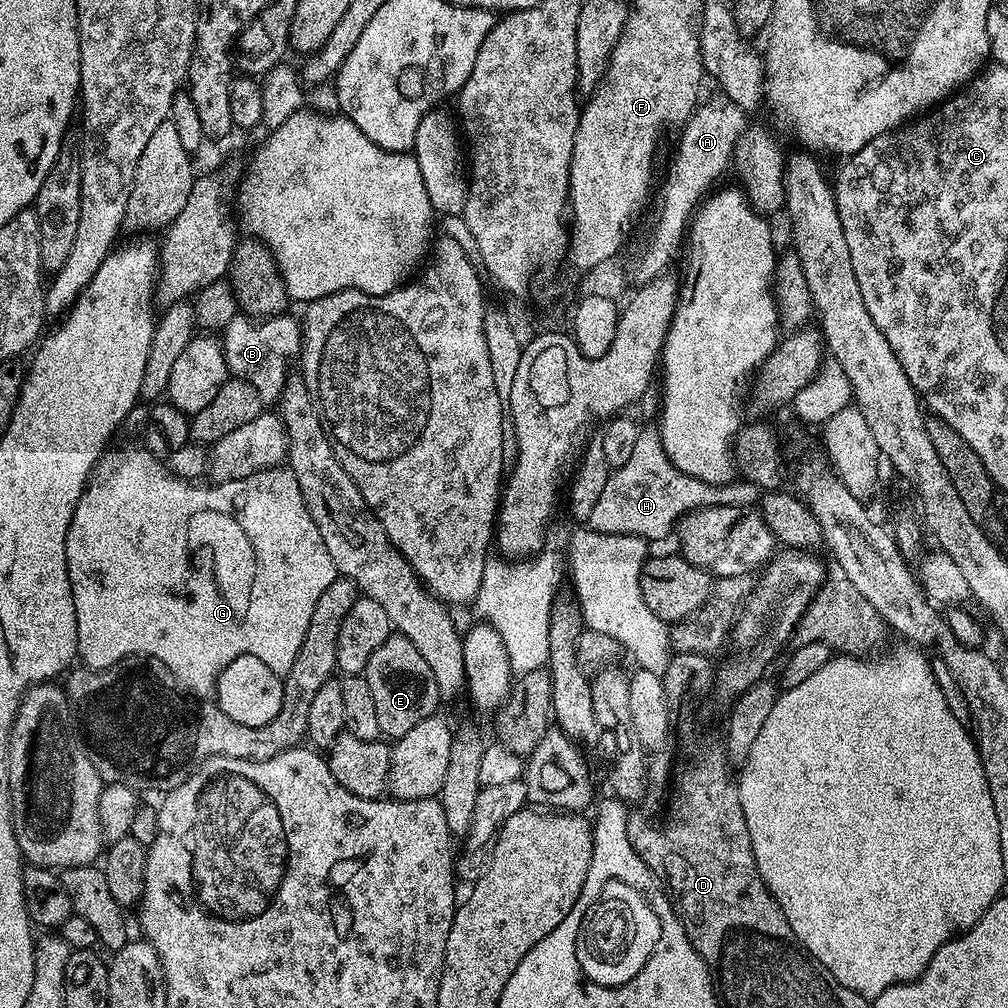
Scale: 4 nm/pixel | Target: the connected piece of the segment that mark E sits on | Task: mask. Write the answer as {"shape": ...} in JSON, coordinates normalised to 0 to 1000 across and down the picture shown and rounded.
{"shape":[[[390,629],[367,649],[367,657],[363,657],[360,668],[363,681],[367,681],[367,688],[371,691],[371,705],[375,711],[375,720],[382,731],[396,732],[407,728],[415,716],[430,709],[438,696],[438,689],[432,679],[431,669],[427,661],[423,661],[423,653],[401,631]]]}

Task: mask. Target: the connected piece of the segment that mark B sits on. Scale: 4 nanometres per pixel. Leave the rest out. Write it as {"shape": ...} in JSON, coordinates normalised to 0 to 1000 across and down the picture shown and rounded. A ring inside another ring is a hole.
{"shape":[[[236,312],[220,326],[222,358],[227,370],[235,377],[243,377],[252,383],[263,402],[270,403],[277,398],[282,381],[288,372],[286,364],[290,356],[300,349],[300,321],[290,312],[279,312],[265,315],[251,315]]]}

